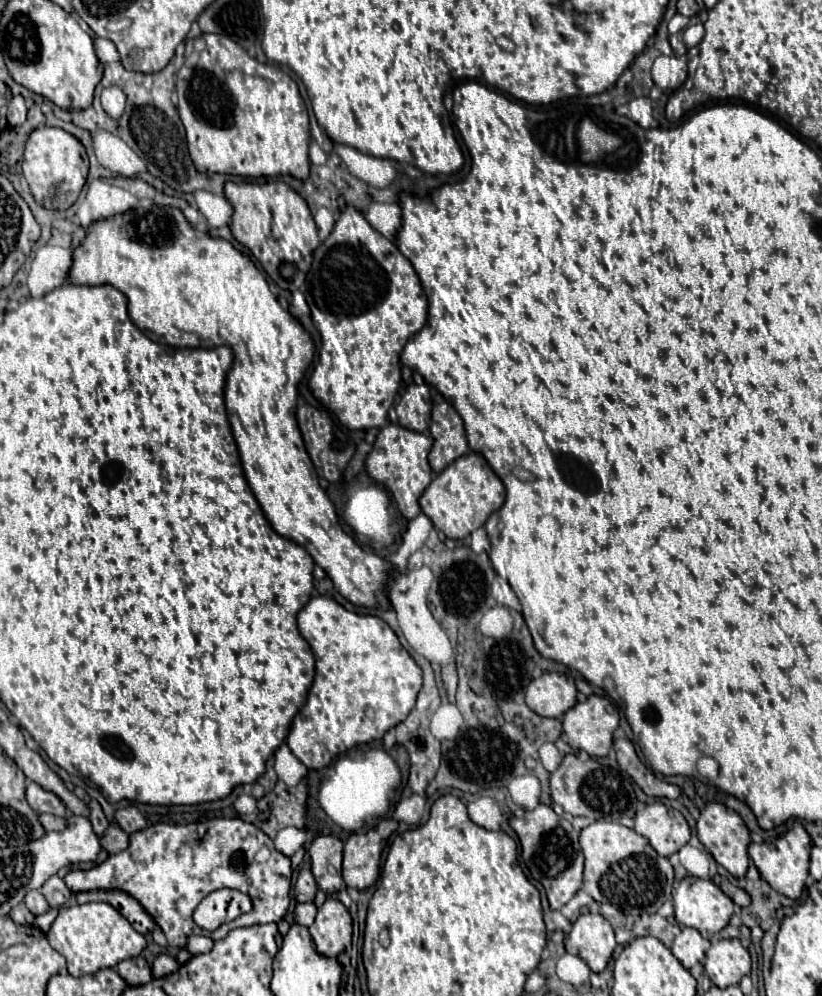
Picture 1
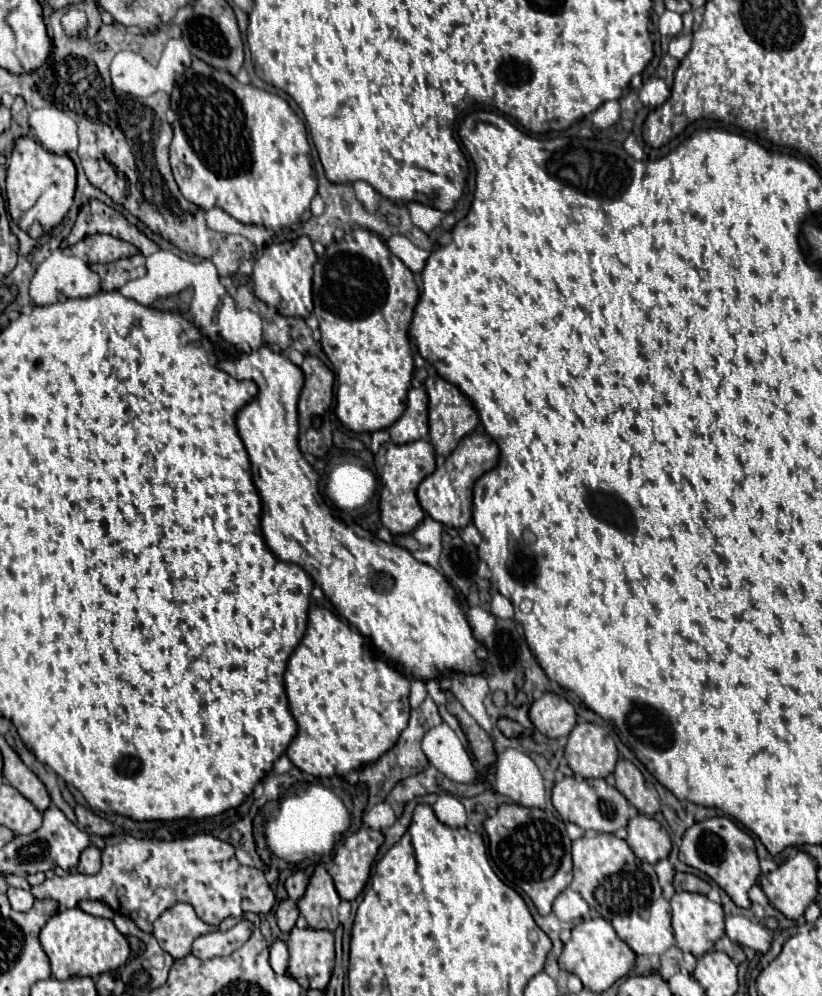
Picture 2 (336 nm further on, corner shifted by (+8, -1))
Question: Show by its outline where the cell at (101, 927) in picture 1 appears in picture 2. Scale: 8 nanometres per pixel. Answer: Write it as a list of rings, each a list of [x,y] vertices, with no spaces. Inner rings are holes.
[[[71,908],[55,914],[41,930],[39,940],[45,954],[49,956],[51,972],[57,980],[67,980],[73,976],[97,978],[99,974],[117,970],[129,958],[129,944],[115,928],[115,924],[109,918],[91,916],[81,908]]]

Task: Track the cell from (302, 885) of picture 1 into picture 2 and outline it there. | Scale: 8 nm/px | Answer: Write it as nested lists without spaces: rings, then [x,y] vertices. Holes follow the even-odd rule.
[[[303,870],[293,872],[293,874],[287,878],[287,882],[285,882],[285,888],[287,888],[289,898],[299,900],[299,898],[305,894],[307,884],[309,884],[309,876],[307,876],[307,872],[303,872]]]

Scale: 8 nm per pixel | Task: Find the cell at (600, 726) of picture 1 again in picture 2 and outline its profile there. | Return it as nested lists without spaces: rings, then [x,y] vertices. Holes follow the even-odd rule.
[[[579,722],[569,734],[565,758],[575,774],[583,778],[605,778],[613,774],[619,754],[611,734],[605,728]]]

